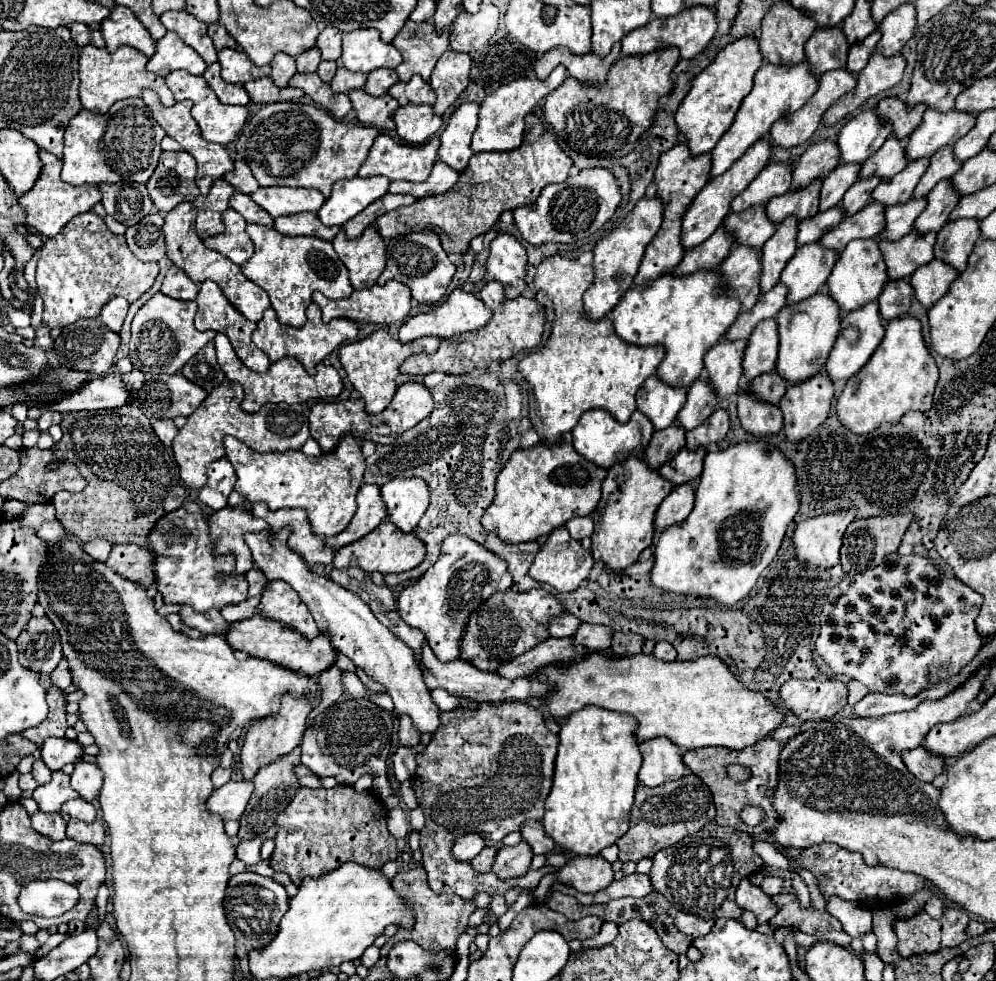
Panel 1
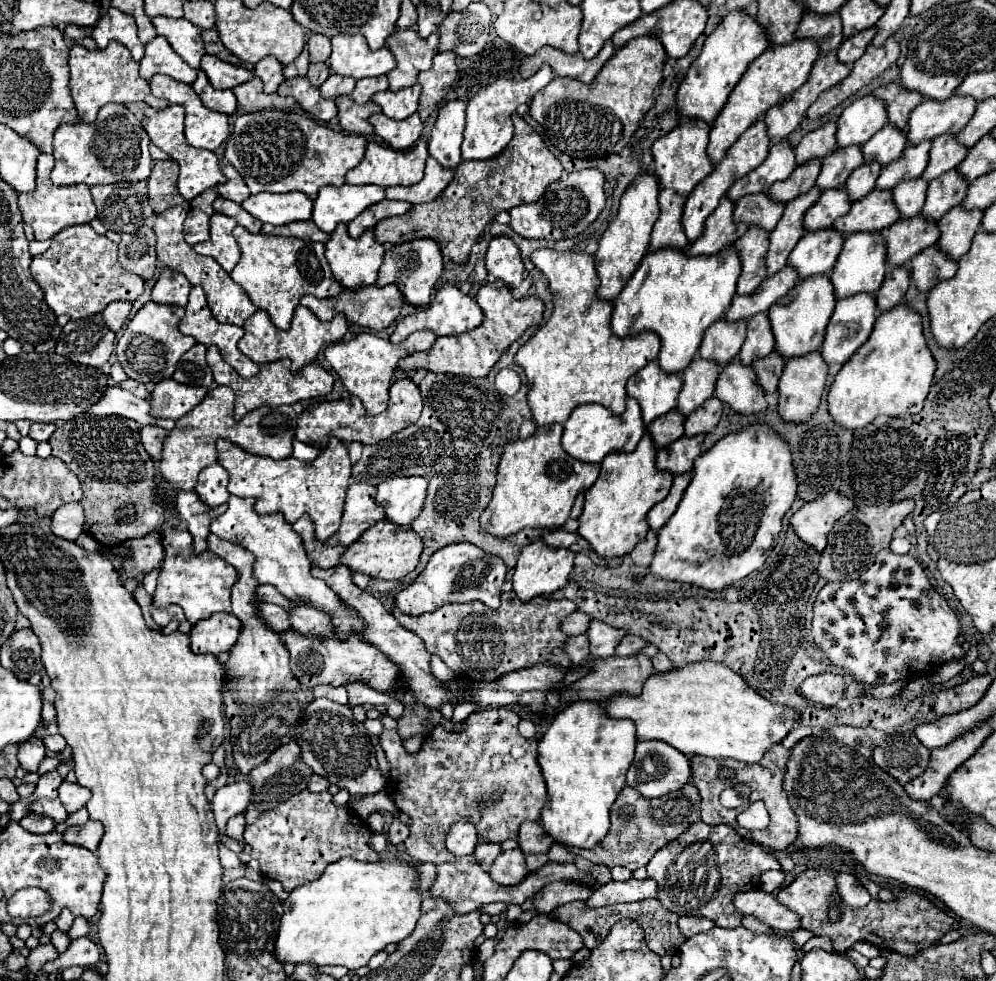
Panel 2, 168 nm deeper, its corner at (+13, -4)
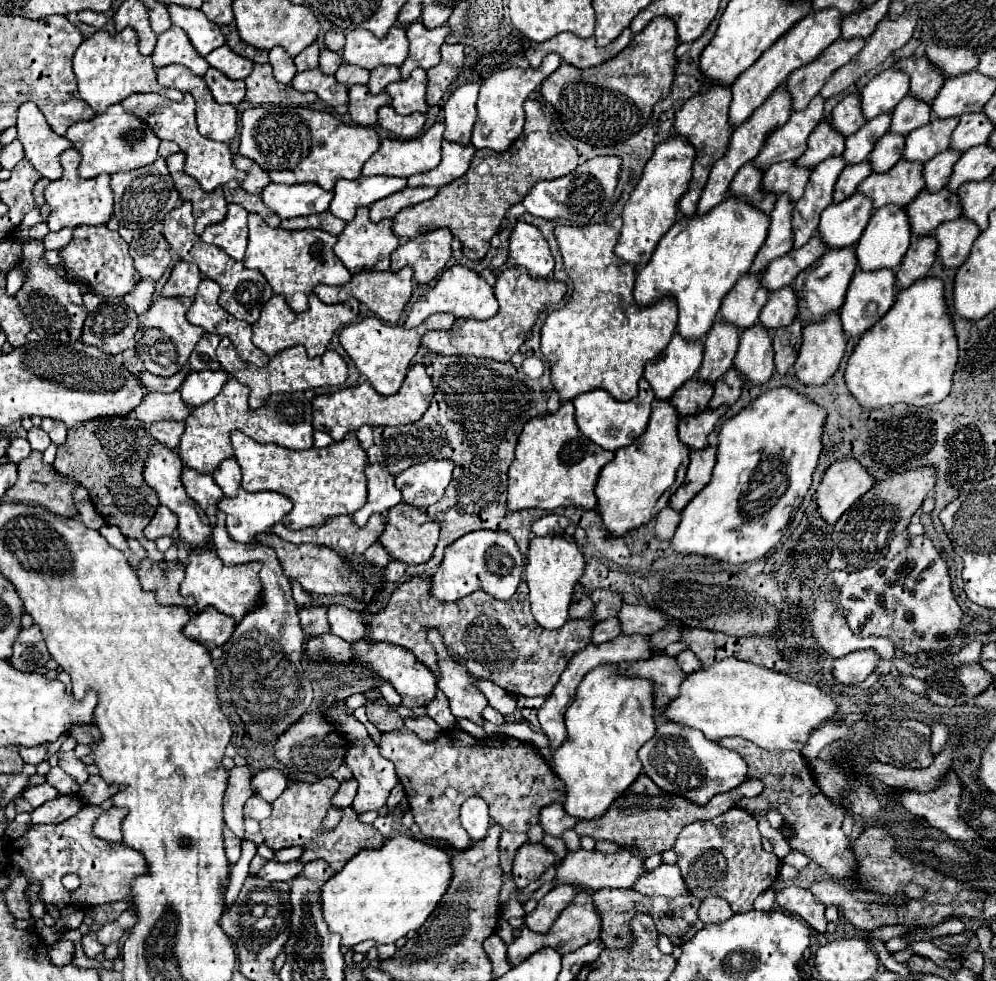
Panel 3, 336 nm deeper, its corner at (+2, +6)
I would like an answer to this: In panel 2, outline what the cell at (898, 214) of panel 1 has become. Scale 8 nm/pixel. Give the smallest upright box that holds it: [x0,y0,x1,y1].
[894,178,928,218]

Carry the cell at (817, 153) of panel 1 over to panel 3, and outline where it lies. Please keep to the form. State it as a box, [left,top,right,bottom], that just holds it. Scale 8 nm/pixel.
[829,96,865,138]

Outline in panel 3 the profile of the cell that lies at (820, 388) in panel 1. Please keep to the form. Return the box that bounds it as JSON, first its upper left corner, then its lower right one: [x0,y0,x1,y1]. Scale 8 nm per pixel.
[795,314,845,386]

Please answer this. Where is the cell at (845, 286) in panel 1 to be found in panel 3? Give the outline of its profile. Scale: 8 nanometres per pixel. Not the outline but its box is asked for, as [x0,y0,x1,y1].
[855,204,911,272]

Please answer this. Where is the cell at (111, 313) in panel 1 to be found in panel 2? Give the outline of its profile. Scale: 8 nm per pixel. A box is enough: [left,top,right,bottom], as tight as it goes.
[102,302,132,332]

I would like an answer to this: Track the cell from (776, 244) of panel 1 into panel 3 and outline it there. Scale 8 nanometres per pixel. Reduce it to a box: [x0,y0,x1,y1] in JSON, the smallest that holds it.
[793,156,845,248]

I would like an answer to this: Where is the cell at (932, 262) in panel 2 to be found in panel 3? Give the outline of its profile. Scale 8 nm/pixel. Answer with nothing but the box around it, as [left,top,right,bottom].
[937,220,979,268]

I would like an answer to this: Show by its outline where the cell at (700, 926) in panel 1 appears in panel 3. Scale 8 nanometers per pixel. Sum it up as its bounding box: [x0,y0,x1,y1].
[699,898,733,924]

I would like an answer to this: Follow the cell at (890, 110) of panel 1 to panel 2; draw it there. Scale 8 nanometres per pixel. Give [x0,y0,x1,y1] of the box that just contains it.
[874,82,924,130]

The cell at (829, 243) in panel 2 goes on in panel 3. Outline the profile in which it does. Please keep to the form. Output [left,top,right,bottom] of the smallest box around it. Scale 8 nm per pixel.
[817,192,873,250]

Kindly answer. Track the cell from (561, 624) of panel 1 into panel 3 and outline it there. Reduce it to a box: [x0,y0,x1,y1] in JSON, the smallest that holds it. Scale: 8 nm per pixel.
[591,590,621,622]

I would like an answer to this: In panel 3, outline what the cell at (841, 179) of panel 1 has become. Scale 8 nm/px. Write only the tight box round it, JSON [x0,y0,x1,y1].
[843,114,891,166]

